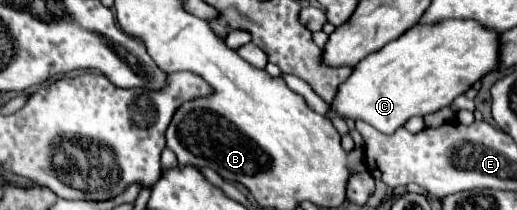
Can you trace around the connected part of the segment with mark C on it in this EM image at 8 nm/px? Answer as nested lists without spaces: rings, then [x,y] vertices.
[[[447,20],[435,26],[413,26],[403,36],[389,42],[381,50],[369,54],[355,66],[351,76],[337,88],[325,118],[333,120],[335,116],[339,116],[343,120],[353,122],[363,120],[383,134],[393,134],[397,128],[405,126],[409,118],[427,116],[443,106],[449,106],[457,96],[469,90],[487,72],[495,70],[499,64],[497,36],[499,34],[493,34],[493,30],[479,28],[477,22],[471,20]]]

